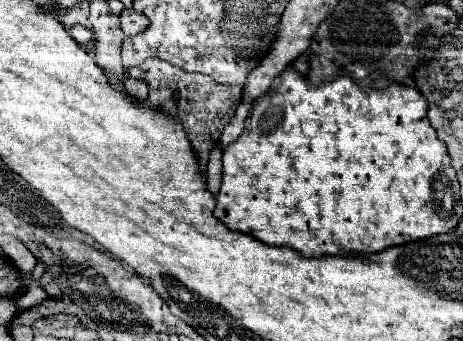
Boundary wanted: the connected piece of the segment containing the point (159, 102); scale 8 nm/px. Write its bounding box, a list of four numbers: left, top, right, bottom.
[127,60,243,174]

